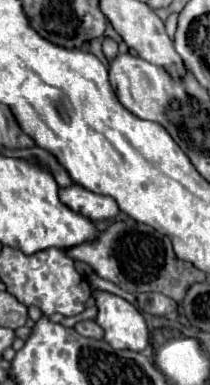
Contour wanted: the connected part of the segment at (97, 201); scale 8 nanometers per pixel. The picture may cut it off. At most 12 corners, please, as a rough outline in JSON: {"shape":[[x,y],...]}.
{"shape":[[80,185],[62,187],[60,201],[96,221],[118,215],[112,197]]}

